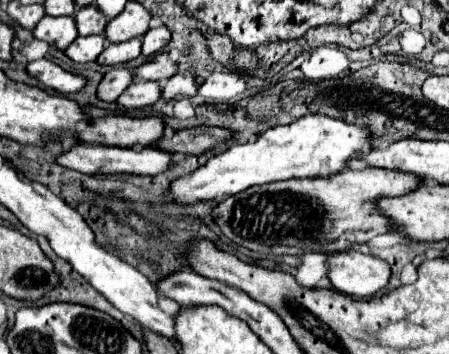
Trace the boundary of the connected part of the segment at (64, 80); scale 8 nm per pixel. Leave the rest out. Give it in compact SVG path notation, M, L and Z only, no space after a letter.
M36 60L36 62L30 62L26 66L26 70L38 78L44 86L48 88L54 88L62 94L72 94L72 92L78 92L86 86L86 78L84 76L76 76L72 72L66 72L64 68L60 68L58 64L54 64L52 60Z

